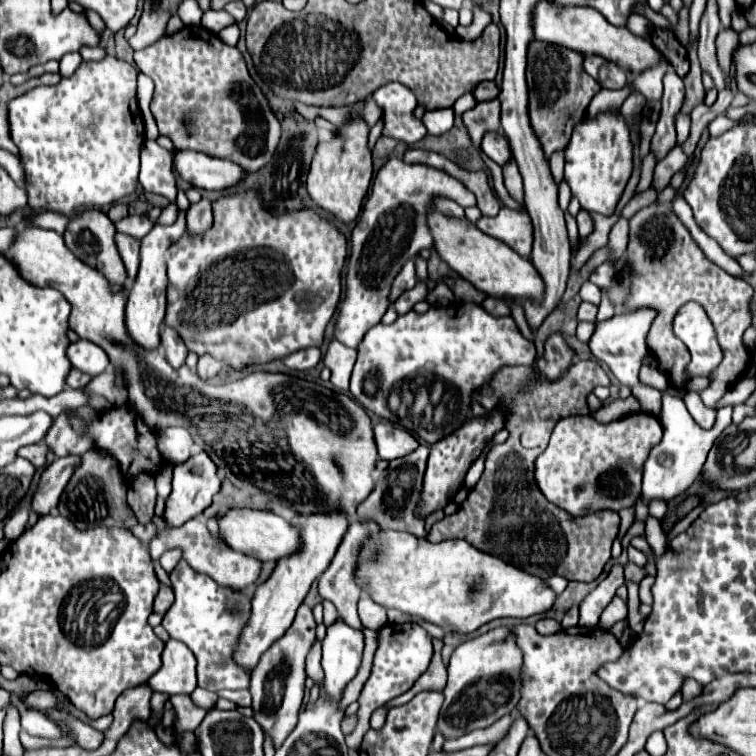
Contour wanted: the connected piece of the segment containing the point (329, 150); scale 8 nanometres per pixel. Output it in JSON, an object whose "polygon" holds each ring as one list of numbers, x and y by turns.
{"polygon":[[359,119,349,121,347,131,339,133,329,143,319,143,309,169,307,193,311,201,319,209,333,213,341,223,351,223,357,219,363,205,363,197,367,195,371,183,373,165,371,165,371,153,367,149,367,133,369,127,363,121]]}

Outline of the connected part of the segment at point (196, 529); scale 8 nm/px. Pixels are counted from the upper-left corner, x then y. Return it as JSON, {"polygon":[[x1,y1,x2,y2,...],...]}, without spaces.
{"polygon":[[155,515,153,523,157,525,159,535,149,543,149,553,153,553,153,561,159,561,167,549,181,549,183,551,181,559,185,559,191,569,205,573,205,575,211,575,219,585,233,587,233,589,245,589,245,587,253,585,261,575,261,561,255,557,249,557,245,553,233,551,231,547,223,549,223,545,215,545,215,541,211,541,211,533,207,533,205,521,207,519,199,515,191,521,187,521,187,525,181,525,177,529,165,529,163,519,159,519]]}

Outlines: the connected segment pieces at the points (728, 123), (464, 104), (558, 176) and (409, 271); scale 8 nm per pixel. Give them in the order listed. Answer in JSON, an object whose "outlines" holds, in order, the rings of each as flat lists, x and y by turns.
{"outlines":[[[719,115,711,125,709,125,709,133,711,133,711,137,713,135,721,135,721,133,725,133,725,131,729,131,731,127,735,127,737,123,741,123,741,119,729,119,727,115]],[[467,93,467,95,463,95,463,97,453,105,453,111,455,111,455,115,461,115,461,113,469,111,471,107,475,107,475,101,473,101,473,95]],[[557,151,551,156,550,169,555,183,559,185,564,176,565,154,563,151]],[[407,261,407,265,403,265,399,277,395,277,395,293,391,293,391,303,405,291,405,289,413,289,417,285,417,271,415,271,415,261]]]}

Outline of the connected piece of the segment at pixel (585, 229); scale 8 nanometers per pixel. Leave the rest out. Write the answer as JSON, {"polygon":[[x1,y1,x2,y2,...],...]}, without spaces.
{"polygon":[[579,211,577,225,579,225,579,235,581,237,587,237,593,231,593,223,591,223,591,217,589,217,587,211]]}

